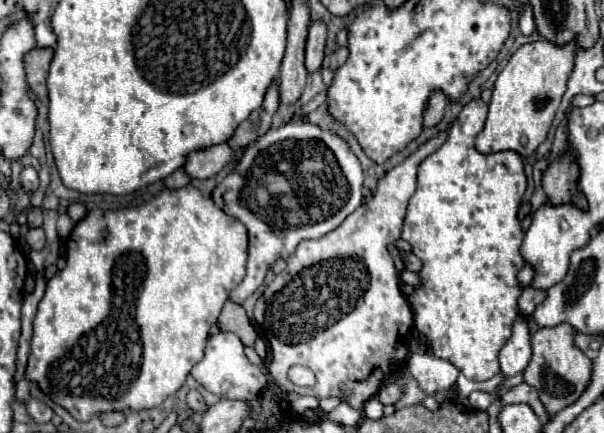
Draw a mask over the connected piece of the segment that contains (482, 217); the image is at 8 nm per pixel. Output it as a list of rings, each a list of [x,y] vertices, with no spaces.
[[[481,98],[471,100],[439,150],[427,156],[417,170],[417,190],[409,200],[401,238],[413,246],[413,252],[423,260],[421,286],[409,296],[415,312],[415,328],[425,340],[427,352],[457,366],[469,380],[489,380],[499,374],[499,350],[511,338],[511,326],[521,314],[517,298],[521,296],[517,270],[525,264],[519,248],[523,242],[517,210],[525,192],[523,160],[517,154],[477,154],[473,138],[483,130],[487,104]]]

